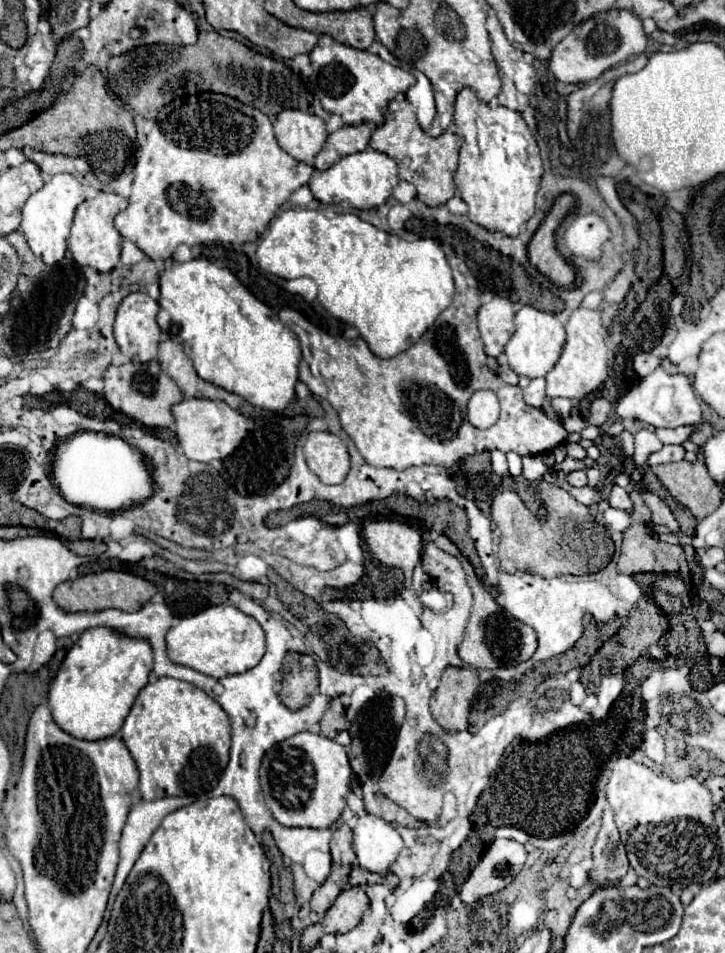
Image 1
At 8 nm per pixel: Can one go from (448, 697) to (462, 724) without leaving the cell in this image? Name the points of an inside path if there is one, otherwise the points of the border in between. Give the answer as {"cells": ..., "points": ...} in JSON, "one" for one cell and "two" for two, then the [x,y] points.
{"cells":"one","points":[[449,720]]}

